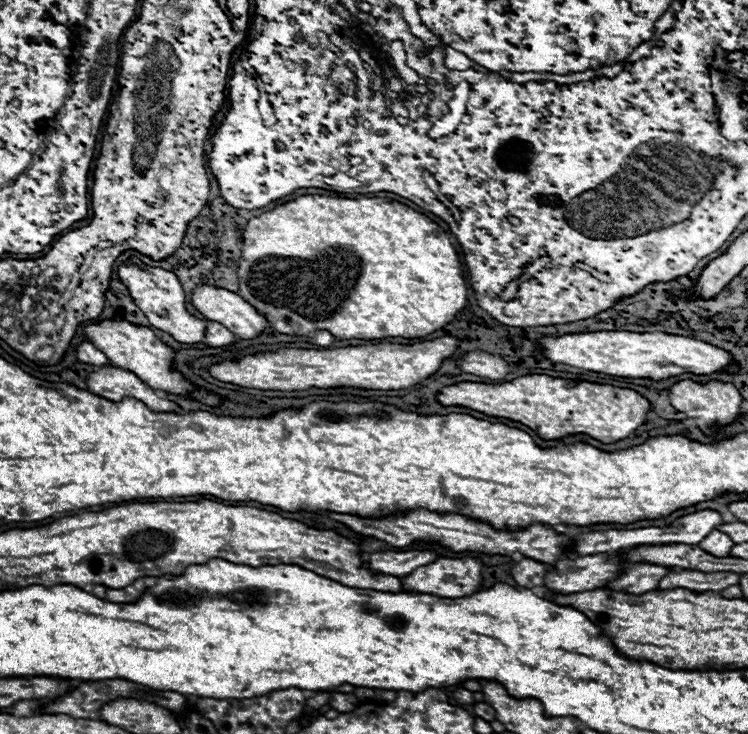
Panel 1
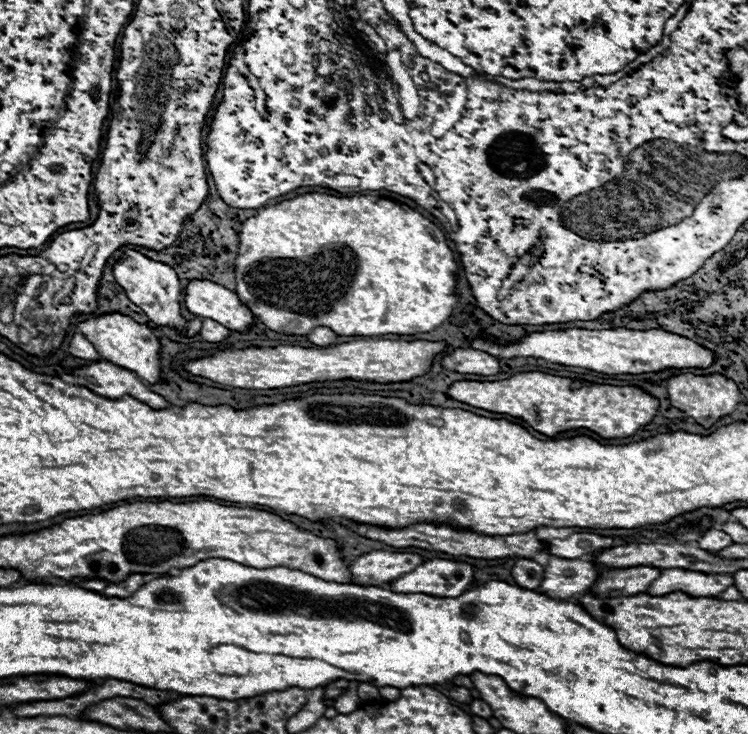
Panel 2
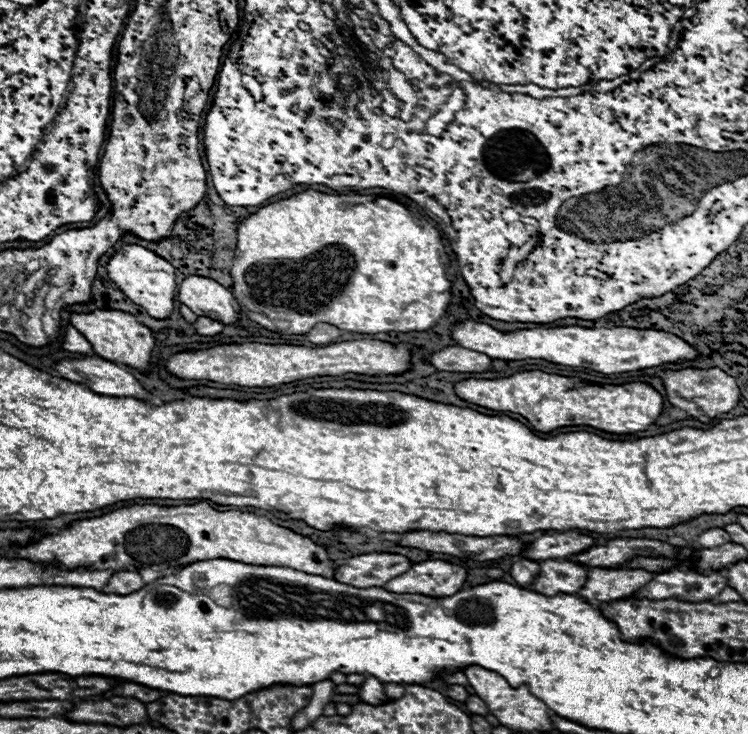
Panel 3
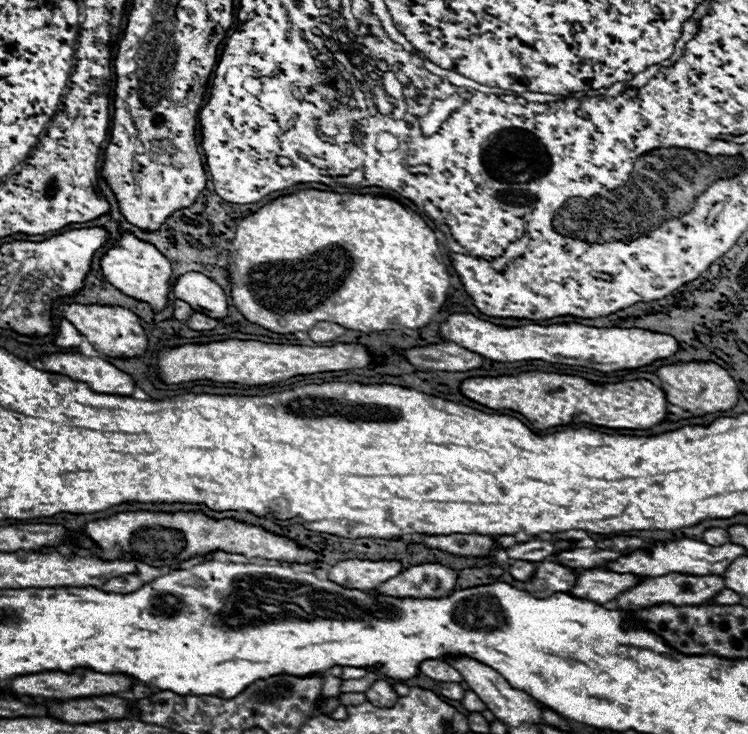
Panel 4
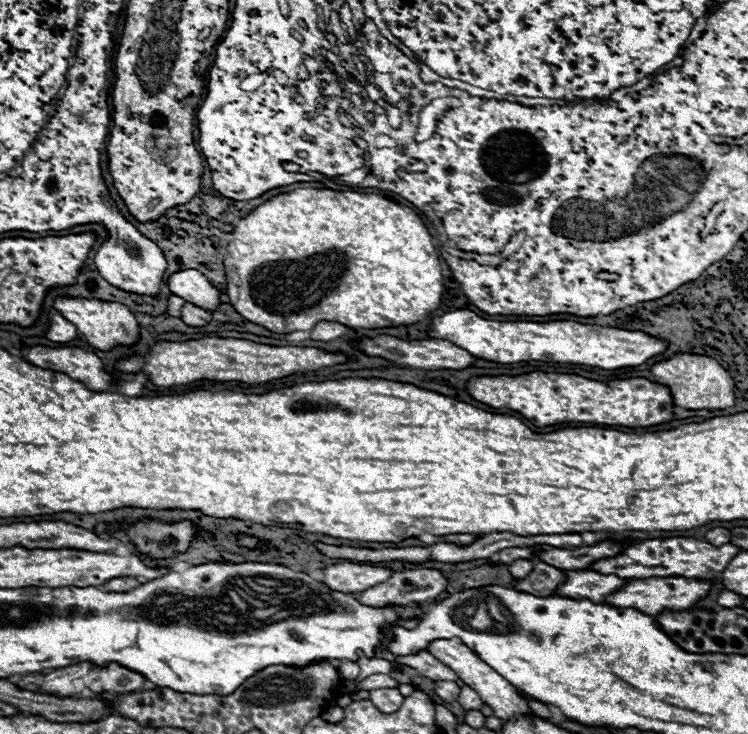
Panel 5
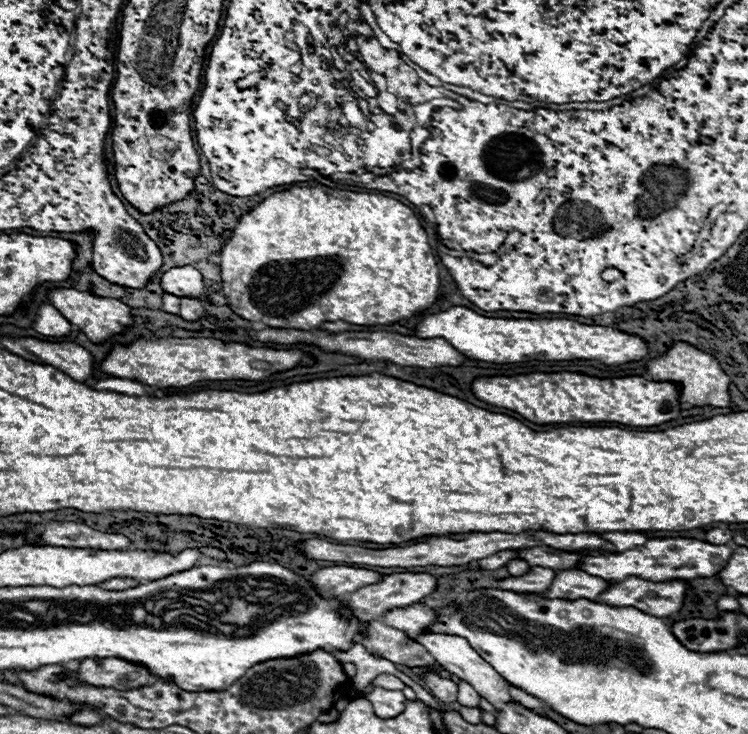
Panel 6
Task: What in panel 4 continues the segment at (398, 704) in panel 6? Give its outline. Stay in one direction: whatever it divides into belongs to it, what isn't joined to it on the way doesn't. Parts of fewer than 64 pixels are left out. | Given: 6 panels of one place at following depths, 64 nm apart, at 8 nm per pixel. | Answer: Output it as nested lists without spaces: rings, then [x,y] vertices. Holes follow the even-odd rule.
[[[385,679],[376,681],[366,692],[367,701],[376,707],[392,708],[398,702],[396,690]]]

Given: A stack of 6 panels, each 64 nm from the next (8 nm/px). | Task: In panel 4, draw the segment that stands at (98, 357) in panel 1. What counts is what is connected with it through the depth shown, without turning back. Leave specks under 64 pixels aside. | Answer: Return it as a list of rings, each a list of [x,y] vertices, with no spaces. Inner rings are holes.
[[[60,318],[58,326],[56,326],[54,342],[62,348],[78,348],[80,342],[82,342],[82,334],[66,318]]]

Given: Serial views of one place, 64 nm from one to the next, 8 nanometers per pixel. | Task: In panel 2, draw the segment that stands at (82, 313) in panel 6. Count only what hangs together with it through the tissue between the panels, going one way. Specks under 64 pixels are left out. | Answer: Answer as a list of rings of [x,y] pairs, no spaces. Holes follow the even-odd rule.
[[[112,312],[112,314],[102,314],[102,316],[92,316],[88,320],[82,320],[76,324],[76,328],[94,344],[98,354],[102,358],[106,358],[108,362],[134,370],[142,380],[146,380],[150,384],[154,384],[158,380],[158,376],[160,376],[160,354],[158,354],[160,342],[148,326],[138,324],[130,316]]]

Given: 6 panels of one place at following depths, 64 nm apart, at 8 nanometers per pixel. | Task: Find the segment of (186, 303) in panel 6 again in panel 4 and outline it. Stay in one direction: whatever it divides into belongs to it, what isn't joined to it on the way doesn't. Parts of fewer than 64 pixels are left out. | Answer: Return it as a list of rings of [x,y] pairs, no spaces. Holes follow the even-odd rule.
[[[192,312],[192,316],[186,320],[186,324],[192,328],[192,330],[212,330],[218,326],[218,322],[202,312]]]

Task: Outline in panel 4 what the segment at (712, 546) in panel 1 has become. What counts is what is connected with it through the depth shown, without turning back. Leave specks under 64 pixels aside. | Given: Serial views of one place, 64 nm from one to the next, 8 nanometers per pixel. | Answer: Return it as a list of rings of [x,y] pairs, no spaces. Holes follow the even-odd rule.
[[[712,528],[712,530],[706,530],[704,532],[702,542],[710,544],[710,546],[722,546],[722,544],[728,544],[730,542],[730,534],[724,528]]]

